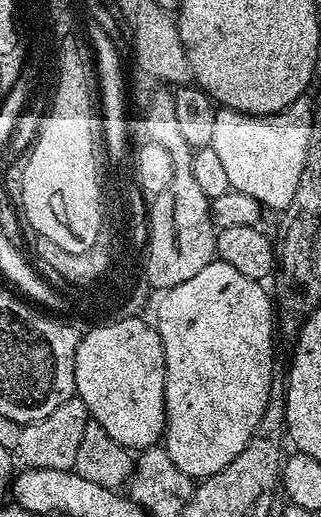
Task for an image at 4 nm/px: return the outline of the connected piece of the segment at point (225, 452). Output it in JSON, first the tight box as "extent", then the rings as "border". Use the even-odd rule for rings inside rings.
{"extent":[156,258,276,478],"border":[[[215,258],[211,260],[208,266],[204,266],[204,270],[200,270],[200,274],[192,274],[192,278],[188,278],[188,282],[180,282],[180,286],[165,289],[161,293],[162,301],[158,304],[156,327],[164,346],[164,362],[166,363],[166,385],[164,386],[164,394],[166,395],[166,430],[164,433],[164,447],[167,454],[172,458],[172,462],[176,462],[176,466],[180,470],[184,470],[184,474],[188,474],[192,478],[205,478],[216,474],[217,471],[224,470],[248,446],[249,440],[253,437],[253,432],[260,426],[261,416],[264,414],[265,407],[268,406],[269,383],[272,382],[273,364],[276,359],[276,353],[274,353],[276,304],[272,299],[271,293],[269,296],[262,288],[265,287],[259,281],[252,278],[244,278],[244,274],[240,274],[240,270],[235,270],[233,266],[228,266],[228,262]]]}

